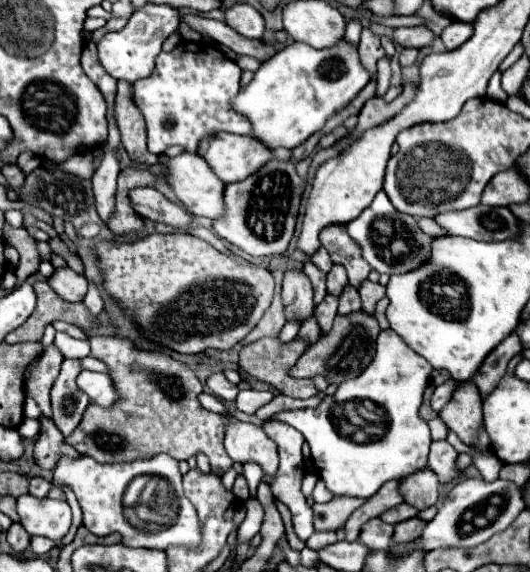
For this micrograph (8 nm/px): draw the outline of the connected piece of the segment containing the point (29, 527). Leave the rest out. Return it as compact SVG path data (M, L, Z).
M30 493L18 497L20 523L30 535L44 535L52 541L60 541L72 523L70 505L58 499L38 499Z

